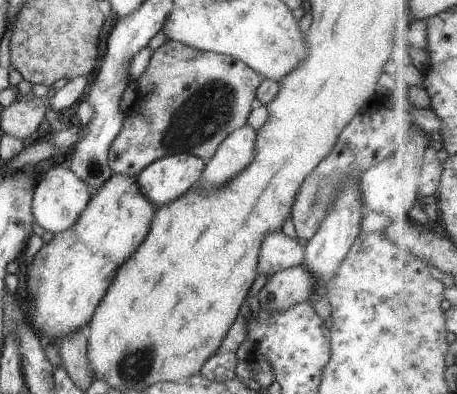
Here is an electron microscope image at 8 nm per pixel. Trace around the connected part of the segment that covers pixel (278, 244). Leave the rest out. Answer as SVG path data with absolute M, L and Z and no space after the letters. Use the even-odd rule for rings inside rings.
M280 230L266 233L259 246L257 272L270 278L275 272L300 265L303 247L297 239L289 238Z

